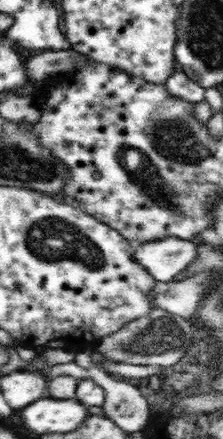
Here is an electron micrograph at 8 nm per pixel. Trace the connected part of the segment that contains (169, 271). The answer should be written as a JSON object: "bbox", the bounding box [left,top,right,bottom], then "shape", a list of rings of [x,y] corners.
{"bbox":[133,237,196,283],"shape":[[[168,237],[134,244],[133,256],[157,283],[174,282],[196,257],[196,246],[195,240]]]}

